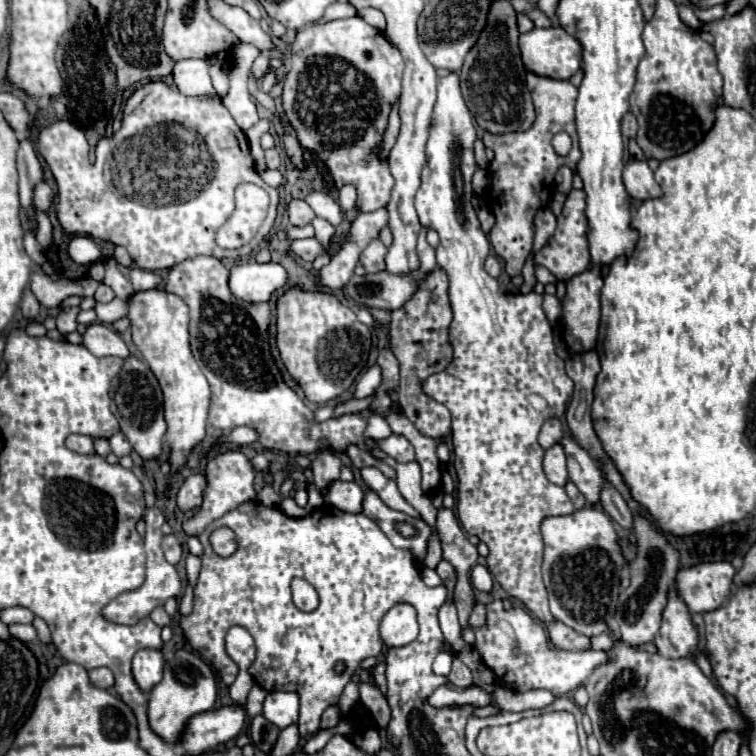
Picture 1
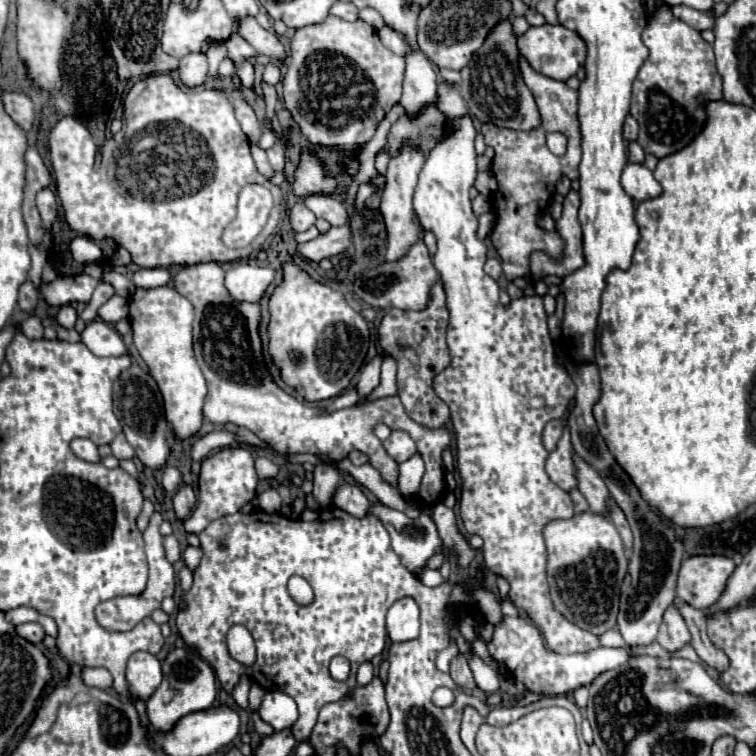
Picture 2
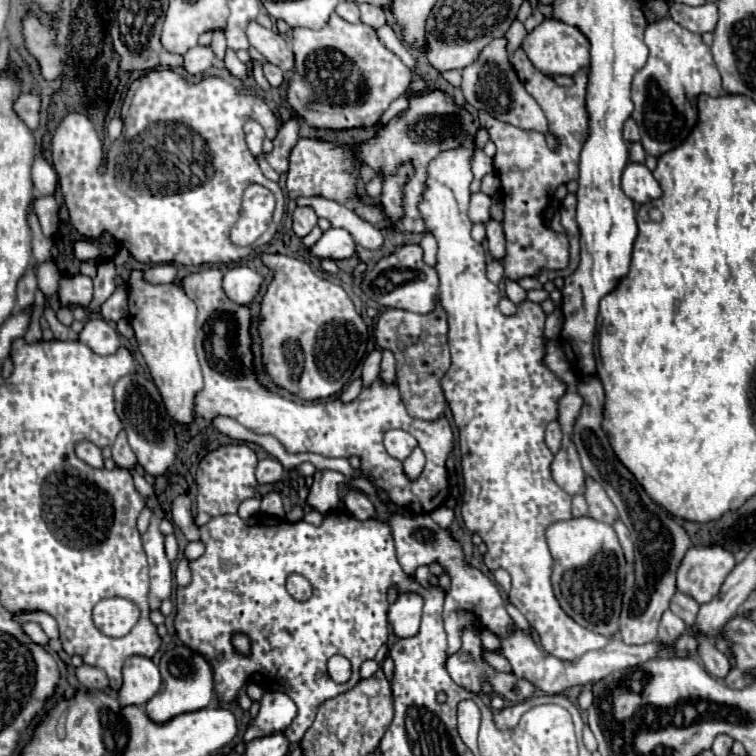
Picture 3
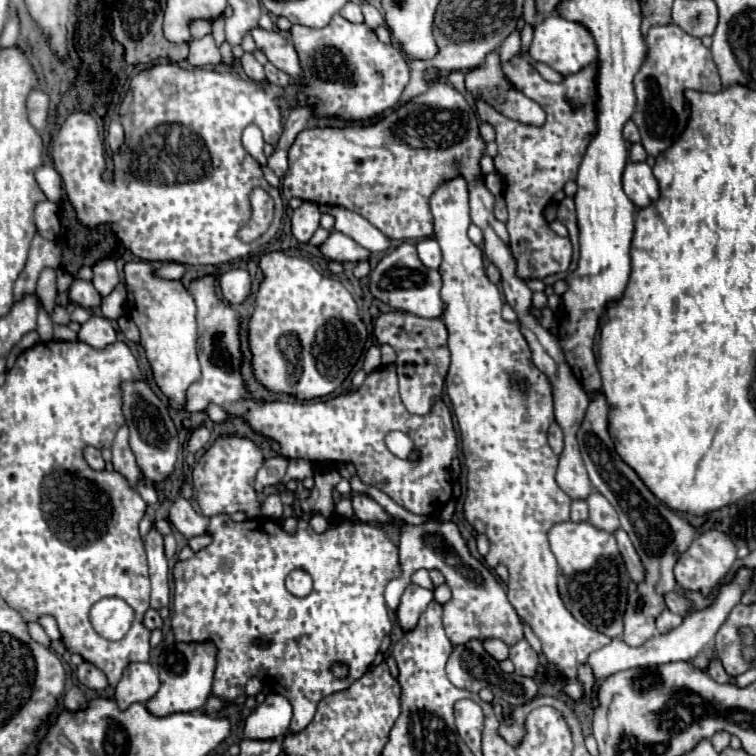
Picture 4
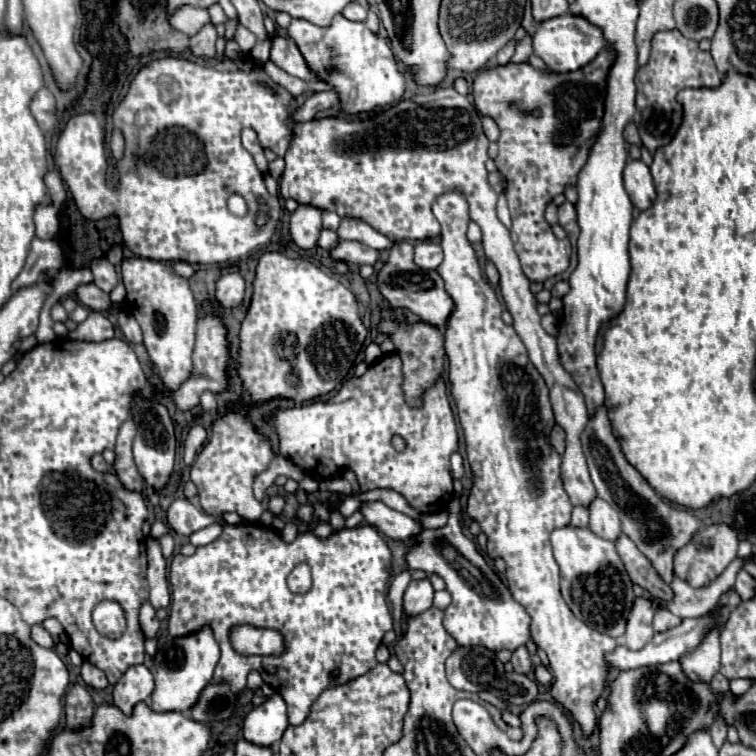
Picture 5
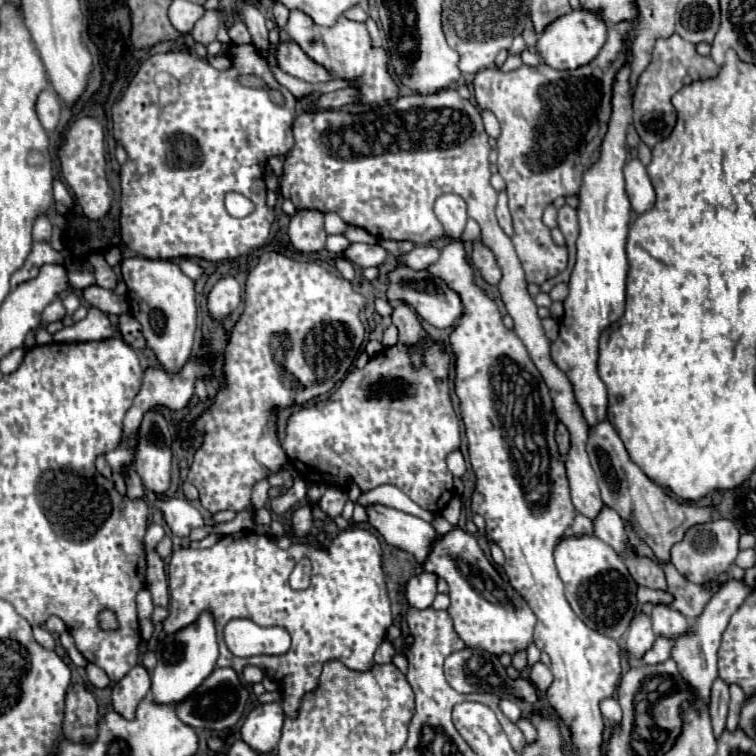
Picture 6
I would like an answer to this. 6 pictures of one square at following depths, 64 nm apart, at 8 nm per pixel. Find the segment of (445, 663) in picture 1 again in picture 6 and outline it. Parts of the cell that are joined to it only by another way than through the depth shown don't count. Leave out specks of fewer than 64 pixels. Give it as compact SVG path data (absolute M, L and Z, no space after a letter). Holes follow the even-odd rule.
M452 498L450 500L450 504L444 510L444 516L446 516L448 522L458 524L458 518L460 518L460 498ZM460 528L444 534L442 540L434 544L434 552L430 552L430 560L426 560L424 570L438 572L438 576L448 582L448 614L454 620L454 630L468 648L480 648L494 656L514 656L532 644L536 614L528 602L508 582L504 582L472 534Z

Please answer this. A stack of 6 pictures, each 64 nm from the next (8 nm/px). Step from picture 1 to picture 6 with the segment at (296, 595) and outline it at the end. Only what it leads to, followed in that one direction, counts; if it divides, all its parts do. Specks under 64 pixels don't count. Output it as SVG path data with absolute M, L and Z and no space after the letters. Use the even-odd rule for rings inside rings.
M302 558L296 566L294 566L294 570L292 570L292 574L290 574L290 586L294 588L294 590L304 590L308 584L310 584L310 560L308 558Z

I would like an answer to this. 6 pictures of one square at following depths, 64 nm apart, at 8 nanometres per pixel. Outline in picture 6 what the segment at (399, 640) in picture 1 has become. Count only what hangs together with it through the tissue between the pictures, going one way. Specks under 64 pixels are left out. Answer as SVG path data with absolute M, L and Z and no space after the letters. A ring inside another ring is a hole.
M422 572L414 578L410 578L410 582L406 586L408 604L416 606L416 608L432 606L432 600L438 594L436 586L438 586L438 574L434 574L434 572Z

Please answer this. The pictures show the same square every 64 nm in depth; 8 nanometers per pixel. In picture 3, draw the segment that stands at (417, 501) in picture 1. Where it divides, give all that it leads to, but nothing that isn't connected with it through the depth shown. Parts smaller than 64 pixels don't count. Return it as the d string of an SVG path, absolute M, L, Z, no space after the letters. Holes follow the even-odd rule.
M416 446L416 448L412 450L412 454L404 460L404 470L406 470L406 474L408 474L410 478L418 478L420 472L422 472L422 468L424 468L424 454L422 454L420 448Z

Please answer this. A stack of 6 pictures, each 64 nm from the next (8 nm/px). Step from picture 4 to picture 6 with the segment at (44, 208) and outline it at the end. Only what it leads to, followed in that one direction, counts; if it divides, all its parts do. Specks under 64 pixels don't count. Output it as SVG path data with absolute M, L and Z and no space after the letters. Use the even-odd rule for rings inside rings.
M40 216L34 222L34 230L32 230L32 240L34 242L50 242L50 234L52 234L52 222L48 216Z

